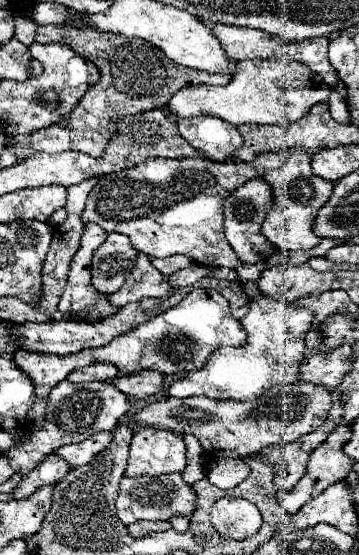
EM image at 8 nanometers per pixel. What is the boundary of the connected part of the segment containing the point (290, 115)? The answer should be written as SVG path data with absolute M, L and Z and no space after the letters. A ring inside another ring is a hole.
M251 59L237 65L231 85L213 87L213 85L193 85L177 91L167 103L167 111L173 121L183 117L197 115L215 115L233 125L241 123L277 123L287 125L299 121L309 107L319 101L327 101L333 93L331 87L311 87L313 73L299 61L291 59Z

